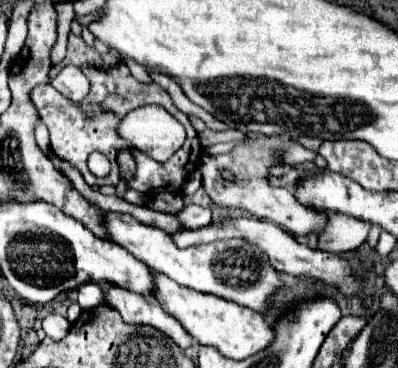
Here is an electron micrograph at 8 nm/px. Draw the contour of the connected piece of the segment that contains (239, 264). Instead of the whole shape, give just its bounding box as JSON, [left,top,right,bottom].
[102,211,282,313]

